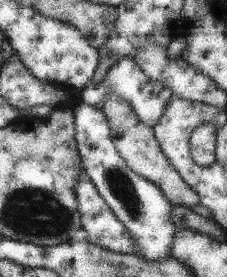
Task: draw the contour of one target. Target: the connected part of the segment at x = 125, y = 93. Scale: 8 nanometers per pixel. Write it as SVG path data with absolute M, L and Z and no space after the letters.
M121 58L119 62L115 62L110 70L107 71L103 81L98 83L95 87L87 85L81 92L81 103L90 106L98 106L104 102L104 96L107 92L114 92L116 96L126 101L139 121L143 125L154 127L159 121L159 118L164 114L167 109L166 103L172 96L171 88L165 87L161 82L152 80L148 75L143 73L143 70L135 63L134 59Z

